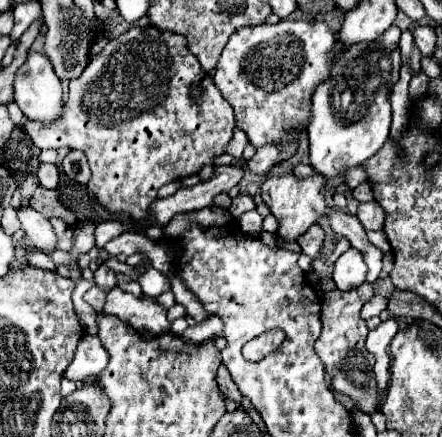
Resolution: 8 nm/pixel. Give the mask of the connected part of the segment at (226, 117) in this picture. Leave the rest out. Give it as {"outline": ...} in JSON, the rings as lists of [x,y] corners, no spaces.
{"outline":[[[134,26],[106,44],[102,54],[88,64],[82,76],[70,82],[70,96],[64,102],[62,120],[52,124],[26,122],[22,126],[38,150],[58,150],[58,146],[82,150],[92,170],[88,192],[92,192],[110,214],[128,216],[128,220],[146,220],[146,228],[150,228],[150,204],[158,198],[158,190],[168,182],[200,174],[206,164],[214,164],[214,160],[226,152],[232,140],[232,128],[232,106],[218,92],[212,76],[202,72],[198,58],[188,50],[186,38],[154,26]]]}

